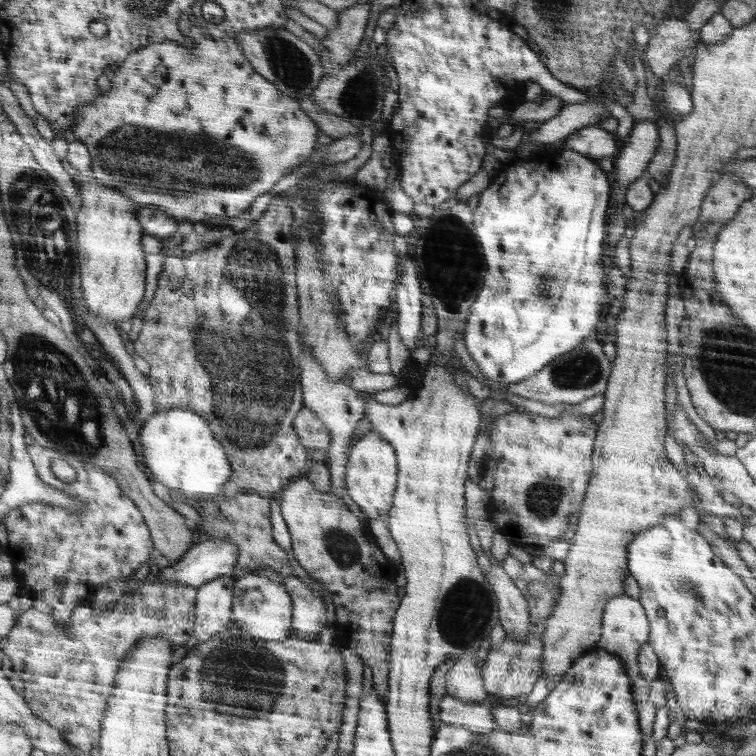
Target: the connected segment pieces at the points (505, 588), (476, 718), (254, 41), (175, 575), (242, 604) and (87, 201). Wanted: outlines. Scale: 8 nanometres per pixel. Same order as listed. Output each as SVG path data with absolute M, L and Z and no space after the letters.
M501 564L491 565L485 575L490 586L497 591L498 604L501 606L499 621L506 634L515 639L527 639L531 620L526 597L520 593Z
M448 694L440 699L440 721L443 725L460 726L477 733L498 729L489 702L466 705L460 699Z
M285 28L243 30L239 34L239 41L257 73L274 83L278 90L289 94L290 98L300 100L303 96L309 96L323 77L321 60L316 51Z
M225 538L202 539L194 548L190 549L175 565L161 571L161 577L148 578L139 583L138 588L146 582L172 583L180 582L185 585L201 587L221 576L233 575L234 567L240 556L239 546L233 540Z
M254 573L238 579L235 586L233 620L252 637L258 637L262 641L285 641L290 628L290 610L292 610L292 602L284 584L280 586L276 581Z
M85 176L79 218L79 253L82 254L83 289L92 316L106 322L132 320L148 288L147 252L142 239L144 226L139 219L141 206L120 190Z

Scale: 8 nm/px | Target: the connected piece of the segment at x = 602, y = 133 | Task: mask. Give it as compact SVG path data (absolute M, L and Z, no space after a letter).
M597 125L578 129L564 140L566 148L595 159L602 159L604 156L614 159L620 150L614 136Z

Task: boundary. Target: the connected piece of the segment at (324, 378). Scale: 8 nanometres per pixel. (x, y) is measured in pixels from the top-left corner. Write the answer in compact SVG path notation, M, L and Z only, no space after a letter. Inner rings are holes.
M305 342L300 354L300 367L302 370L302 389L304 390L305 407L315 412L315 415L325 424L330 433L332 442L327 449L327 467L330 473L330 490L329 492L342 498L342 489L345 487L345 466L348 460L350 436L358 422L362 420L365 413L366 401L372 397L376 402L385 405L397 405L410 398L407 388L394 387L390 390L382 390L375 393L366 393L366 391L354 390L347 386L342 380L335 381L329 379L325 369L315 361L311 352L306 348Z

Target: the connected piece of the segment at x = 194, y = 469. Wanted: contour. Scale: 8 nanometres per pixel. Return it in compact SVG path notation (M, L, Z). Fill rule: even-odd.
M194 410L159 412L145 426L141 434L143 458L142 465L151 477L165 486L182 491L187 496L204 498L220 495L233 480L233 463L230 462L226 448L217 438L209 420Z

